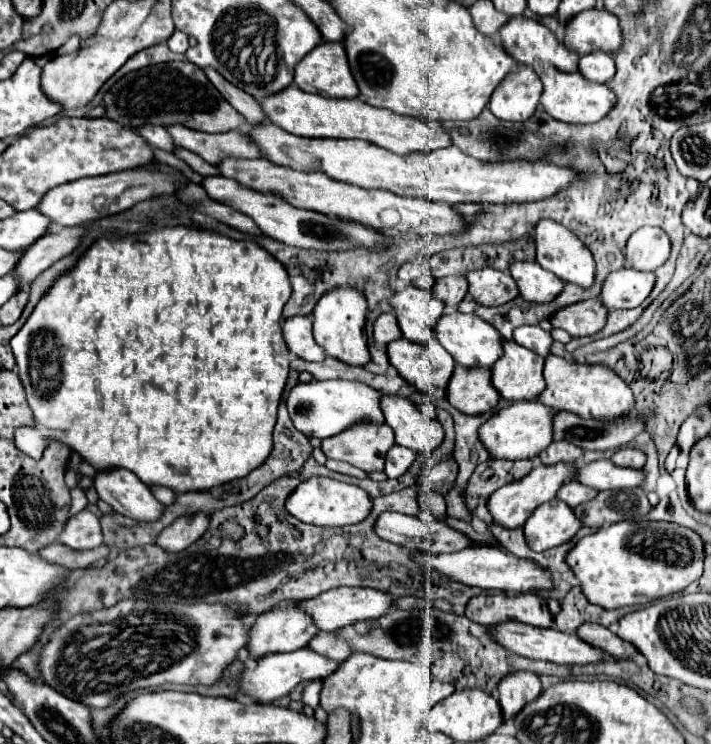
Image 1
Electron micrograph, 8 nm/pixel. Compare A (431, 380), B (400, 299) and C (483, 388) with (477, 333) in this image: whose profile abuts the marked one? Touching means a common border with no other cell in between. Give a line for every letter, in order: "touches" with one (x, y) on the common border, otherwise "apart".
A: touches (445, 349)
B: touches (436, 325)
C: touches (473, 366)

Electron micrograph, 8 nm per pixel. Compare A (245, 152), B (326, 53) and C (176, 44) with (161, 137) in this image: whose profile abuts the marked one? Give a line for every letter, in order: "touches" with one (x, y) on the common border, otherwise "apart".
A: touches (171, 135)
B: apart
C: apart

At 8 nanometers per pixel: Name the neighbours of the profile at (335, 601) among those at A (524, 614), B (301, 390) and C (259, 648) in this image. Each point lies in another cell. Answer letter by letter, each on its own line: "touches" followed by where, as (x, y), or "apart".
A: apart
B: apart
C: touches (308, 616)

